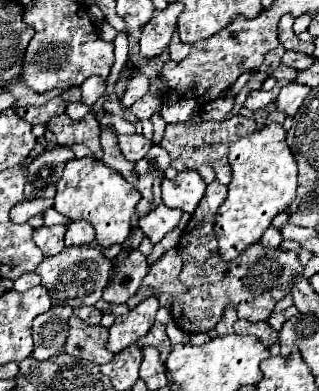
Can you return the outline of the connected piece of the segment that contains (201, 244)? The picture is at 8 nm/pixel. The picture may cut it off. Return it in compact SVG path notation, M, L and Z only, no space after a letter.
M219 182L207 184L207 192L195 208L177 246L183 260L179 280L187 286L187 292L173 300L171 316L177 328L187 334L209 332L221 320L229 304L235 306L237 318L251 322L267 320L267 316L273 312L273 306L285 294L289 294L293 274L301 274L303 270L303 266L297 262L295 252L283 252L281 248L263 248L259 244L253 244L247 252L243 252L243 256L237 256L233 262L219 260L213 264L213 252L217 252L217 242L213 242L213 218L225 196L227 186Z

